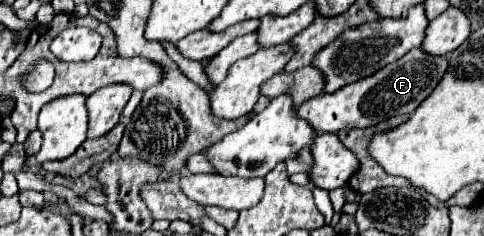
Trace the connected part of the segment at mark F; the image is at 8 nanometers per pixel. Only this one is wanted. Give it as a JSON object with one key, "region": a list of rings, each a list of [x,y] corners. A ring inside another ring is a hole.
{"region":[[[422,49],[408,51],[406,57],[398,59],[390,67],[384,67],[370,79],[360,79],[358,83],[350,83],[332,95],[316,95],[298,107],[298,119],[304,119],[314,127],[316,133],[336,133],[342,127],[372,127],[378,125],[382,119],[400,115],[400,113],[414,113],[414,109],[430,95],[430,91],[438,85],[446,71],[444,57],[426,55]]]}

